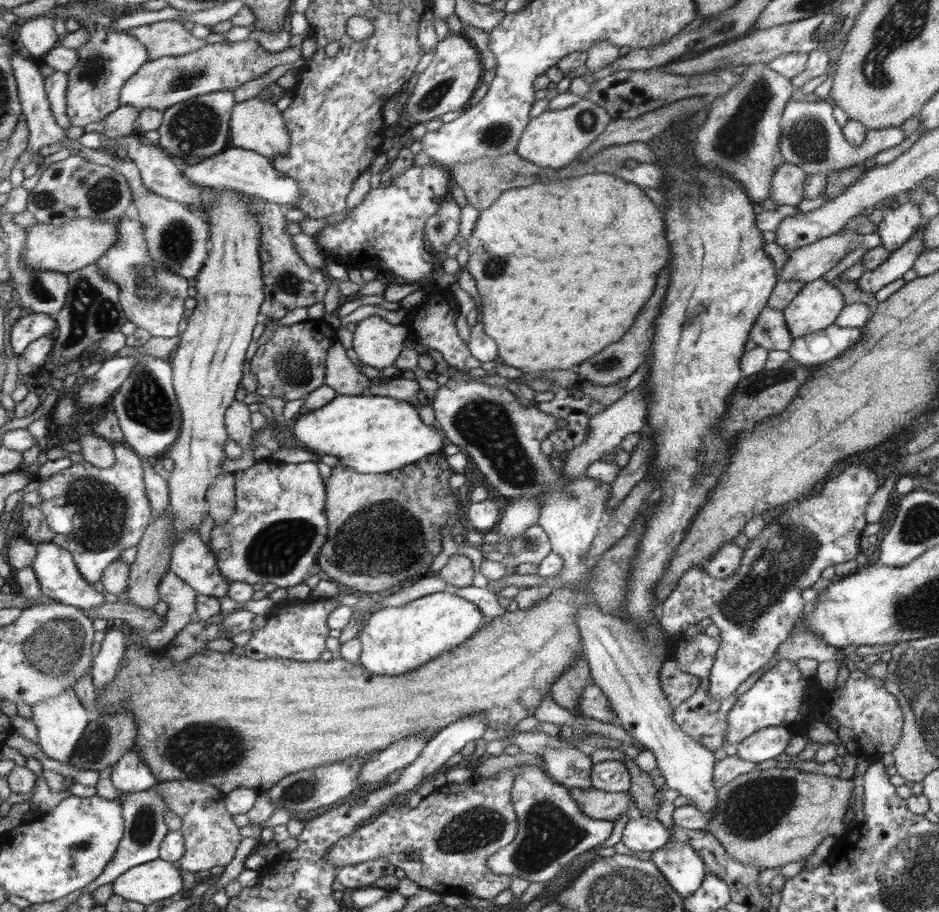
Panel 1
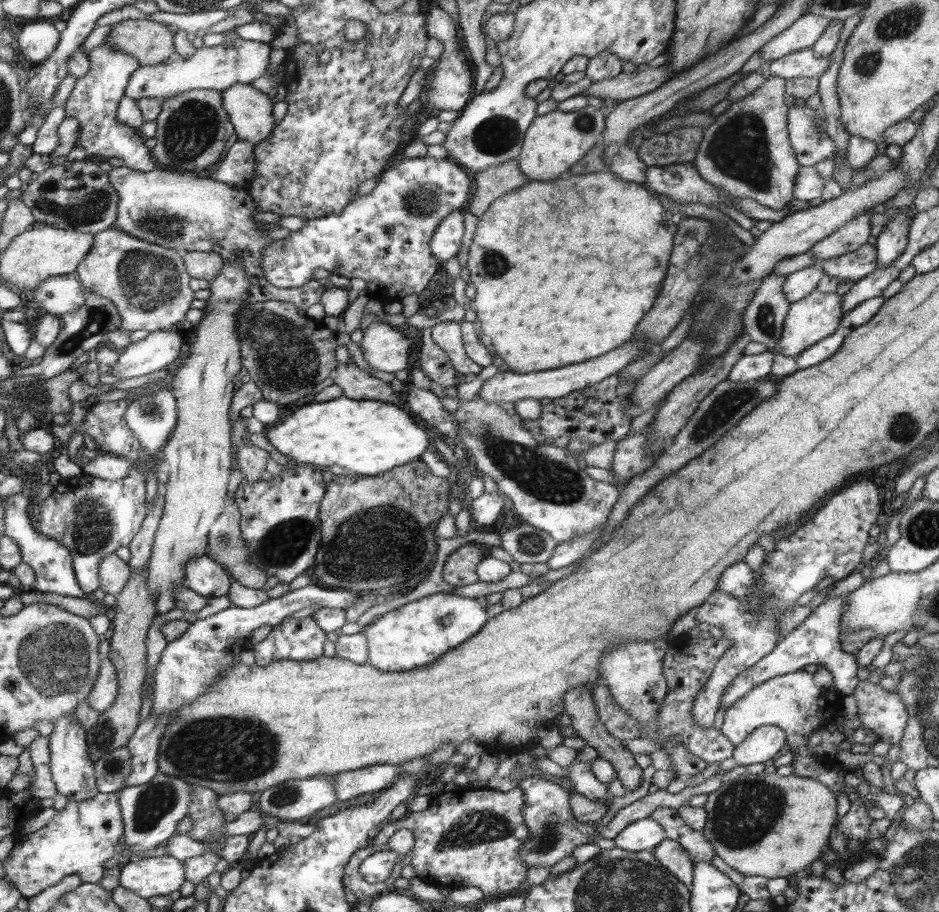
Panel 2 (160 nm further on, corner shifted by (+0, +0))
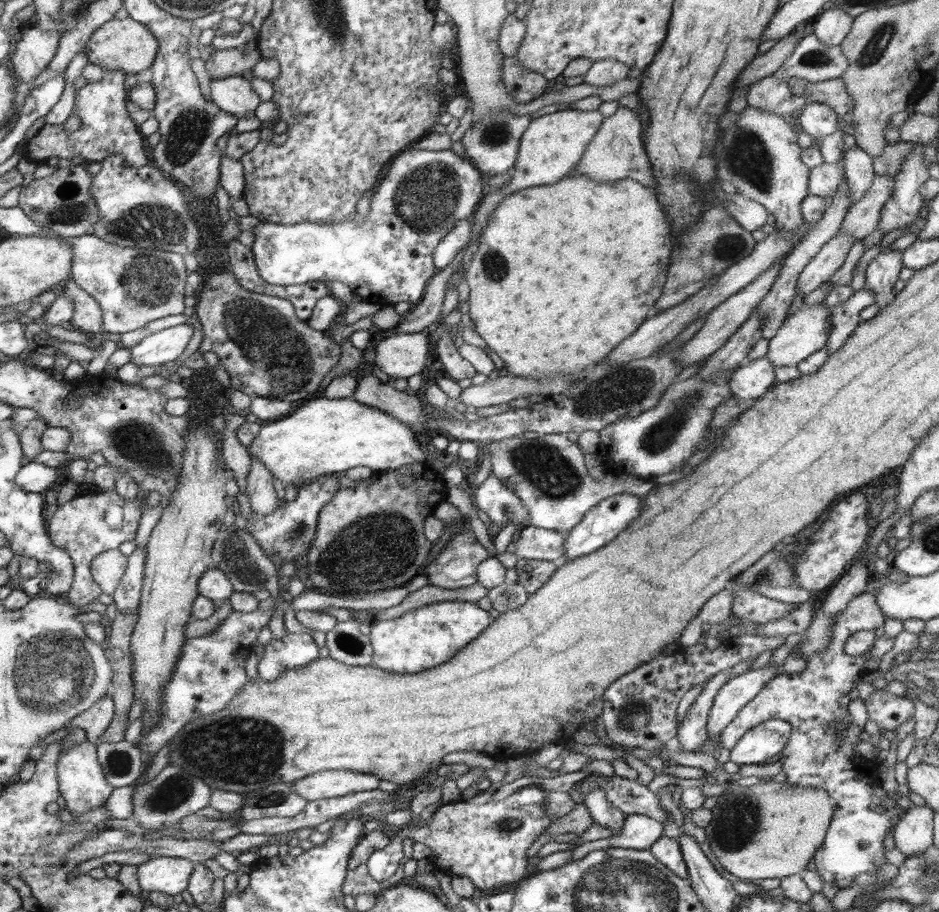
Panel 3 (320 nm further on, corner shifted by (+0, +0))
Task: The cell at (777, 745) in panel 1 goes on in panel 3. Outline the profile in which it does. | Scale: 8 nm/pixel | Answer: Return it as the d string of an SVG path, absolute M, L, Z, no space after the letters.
M766 720L754 726L731 749L730 761L737 765L764 765L780 754L791 734L791 726L784 720Z

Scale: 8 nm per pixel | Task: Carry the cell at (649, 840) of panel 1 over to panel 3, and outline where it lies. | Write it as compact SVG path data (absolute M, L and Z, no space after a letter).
M643 814L625 815L621 833L583 842L572 850L572 862L581 860L596 850L612 848L632 848L635 850L650 850L661 836L664 825L655 818Z

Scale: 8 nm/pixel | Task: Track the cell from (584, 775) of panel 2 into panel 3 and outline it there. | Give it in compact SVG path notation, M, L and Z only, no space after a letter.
M594 787L584 797L584 803L595 824L602 828L609 828L612 835L621 833L625 814L606 799L604 790Z

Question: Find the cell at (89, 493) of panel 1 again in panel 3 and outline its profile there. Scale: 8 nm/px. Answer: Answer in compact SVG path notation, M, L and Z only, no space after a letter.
M114 488L108 490L87 490L78 493L73 499L56 505L57 510L48 522L48 536L52 544L63 548L75 563L75 576L68 592L64 594L72 604L88 606L98 603L98 596L103 589L95 581L91 572L91 563L96 556L106 551L118 549L122 542L134 541L137 528L145 508L145 490L136 500L127 500L120 496Z

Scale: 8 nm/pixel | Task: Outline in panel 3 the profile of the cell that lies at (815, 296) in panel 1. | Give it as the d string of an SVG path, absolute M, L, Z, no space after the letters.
M802 304L802 307L796 310L794 315L786 318L776 335L769 340L768 352L765 358L768 358L774 368L797 367L800 362L807 360L808 356L814 354L817 350L825 348L830 332L830 309L824 307L824 304L814 307Z

